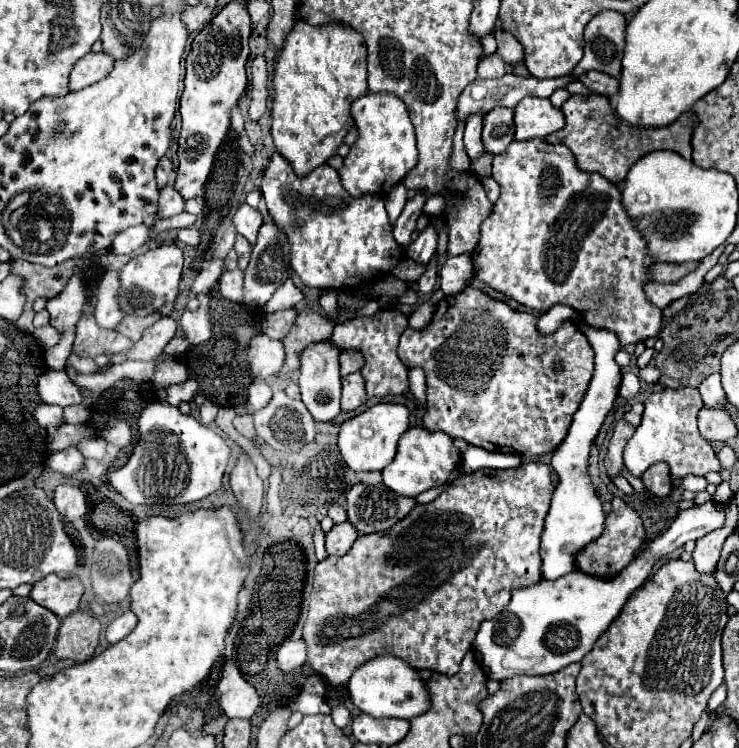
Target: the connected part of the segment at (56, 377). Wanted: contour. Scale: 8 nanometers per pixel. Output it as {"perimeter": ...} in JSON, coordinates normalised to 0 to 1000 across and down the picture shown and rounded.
{"perimeter":[[[65,495],[60,503],[54,503],[51,527],[60,537],[78,540],[84,545],[111,537],[108,521],[97,513],[87,495]]]}

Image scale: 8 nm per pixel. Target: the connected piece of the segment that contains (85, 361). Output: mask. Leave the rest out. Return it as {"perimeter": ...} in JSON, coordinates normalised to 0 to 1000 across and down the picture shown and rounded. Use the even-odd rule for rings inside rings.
{"perimeter":[[[100,473],[95,476],[92,489],[103,492],[106,500],[124,500],[124,497],[133,497],[133,495],[135,495],[124,479],[106,479],[106,476],[100,476]]]}

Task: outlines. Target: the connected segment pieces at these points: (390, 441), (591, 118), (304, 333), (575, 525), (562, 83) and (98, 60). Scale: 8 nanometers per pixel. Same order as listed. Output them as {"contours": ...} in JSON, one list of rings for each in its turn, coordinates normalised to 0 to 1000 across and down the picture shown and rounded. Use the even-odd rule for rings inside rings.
{"contours":[[[[509,540],[484,556],[468,561],[460,570],[457,583],[457,602],[479,631],[498,631],[498,628],[520,628],[536,610],[536,594],[539,586],[552,575],[555,570],[555,551],[547,540]]],[[[774,126],[763,139],[760,150],[766,155],[766,168],[755,174],[755,184],[763,195],[771,198],[771,203],[779,211],[779,219],[790,230],[809,230],[820,241],[836,246],[847,238],[853,222],[874,209],[877,203],[885,201],[909,201],[926,209],[928,214],[934,211],[934,182],[936,182],[936,166],[926,168],[923,163],[912,163],[899,171],[863,171],[844,166],[842,160],[834,158],[825,134],[812,126]]],[[[422,414],[403,417],[401,430],[395,433],[392,444],[382,452],[384,468],[387,468],[387,487],[379,497],[379,503],[387,505],[392,497],[401,497],[403,495],[403,471],[409,471],[409,465],[414,460],[447,452],[449,441],[452,441],[452,430],[444,428],[441,422],[422,417]]],[[[790,433],[790,449],[796,452],[804,468],[806,492],[804,492],[798,519],[782,551],[777,553],[766,588],[747,607],[747,618],[744,618],[755,644],[747,660],[742,690],[736,695],[736,711],[733,711],[733,727],[731,727],[733,770],[739,775],[752,775],[758,770],[777,765],[779,762],[777,749],[782,738],[790,735],[798,725],[804,725],[817,711],[817,695],[820,695],[820,684],[815,682],[815,671],[796,634],[796,612],[798,612],[801,591],[809,583],[823,551],[828,548],[831,532],[836,529],[836,513],[842,503],[839,489],[831,481],[836,471],[836,452],[831,452],[828,444],[815,444],[815,439],[798,439],[796,433]]],[[[685,99],[679,104],[644,104],[622,128],[620,134],[620,160],[631,160],[631,155],[639,155],[641,150],[652,150],[658,152],[660,147],[671,144],[671,142],[685,142],[685,144],[696,144],[706,131],[712,128],[728,128],[728,131],[744,131],[744,126],[755,118],[766,118],[771,110],[777,110],[779,102],[769,99],[769,102],[755,102],[755,104],[739,104],[739,107],[728,107],[723,102],[714,104],[704,104],[696,99]]],[[[119,70],[111,80],[106,80],[106,86],[100,88],[100,96],[95,96],[92,120],[103,123],[116,115],[124,115],[127,110],[143,104],[152,88],[154,88],[154,80],[149,80],[149,75],[143,75],[141,70],[133,70],[133,72]]]]}

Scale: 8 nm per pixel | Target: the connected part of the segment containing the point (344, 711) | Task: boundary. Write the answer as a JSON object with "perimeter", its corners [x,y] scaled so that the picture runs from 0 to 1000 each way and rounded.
{"perimeter":[[[457,941],[457,944],[449,944],[449,952],[447,952],[447,957],[449,957],[449,963],[452,963],[452,968],[457,971],[457,973],[468,973],[471,971],[471,965],[474,965],[474,949],[465,944],[465,941]]]}

